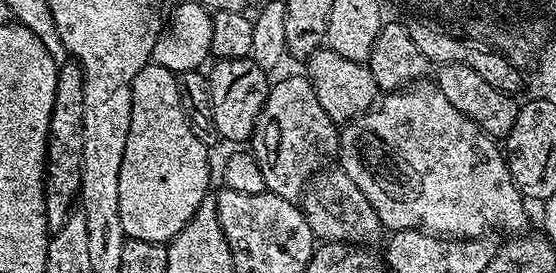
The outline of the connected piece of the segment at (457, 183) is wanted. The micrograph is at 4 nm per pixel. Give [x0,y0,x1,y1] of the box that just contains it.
[339,82,527,240]

